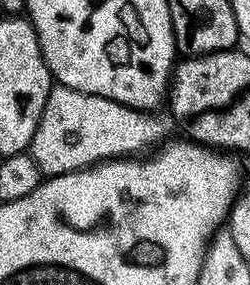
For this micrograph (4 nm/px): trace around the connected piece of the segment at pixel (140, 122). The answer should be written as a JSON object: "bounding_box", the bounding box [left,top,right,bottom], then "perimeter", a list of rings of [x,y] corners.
{"bounding_box":[29,84,170,176],"perimeter":[[[57,84],[49,94],[49,102],[29,150],[45,176],[69,174],[122,156],[137,156],[148,151],[145,150],[148,146],[156,147],[170,137],[170,123],[160,122],[157,116]]]}

